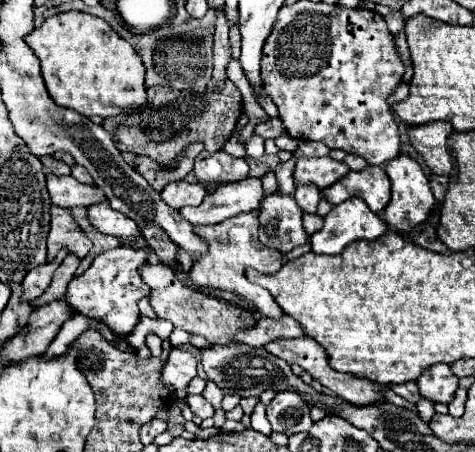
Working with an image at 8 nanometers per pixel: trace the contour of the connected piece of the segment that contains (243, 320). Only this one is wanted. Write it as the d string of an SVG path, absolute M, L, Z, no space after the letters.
M145 264L139 270L141 278L145 280L145 284L149 284L151 288L151 304L153 310L157 314L157 318L169 320L173 322L173 326L191 332L191 334L199 334L203 338L207 338L211 344L239 344L235 340L235 334L239 332L247 332L251 328L257 326L257 320L253 318L251 312L247 312L245 308L237 308L235 304L229 304L221 298L209 296L205 292L197 292L189 286L185 286L173 268L167 268L165 264Z

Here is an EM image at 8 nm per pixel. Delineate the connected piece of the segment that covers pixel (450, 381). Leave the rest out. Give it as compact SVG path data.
M435 364L427 372L423 372L423 376L417 380L417 384L425 398L429 398L433 402L449 404L459 386L459 378L451 372L449 364Z

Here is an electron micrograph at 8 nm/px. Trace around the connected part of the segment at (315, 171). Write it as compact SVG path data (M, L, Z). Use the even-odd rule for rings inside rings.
M331 156L325 158L299 158L295 166L295 182L309 184L313 182L319 190L331 186L339 178L343 178L349 172L349 166L345 162L333 160Z

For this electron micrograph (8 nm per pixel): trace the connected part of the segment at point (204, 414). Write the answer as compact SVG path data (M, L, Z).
M201 394L199 396L189 396L187 404L193 410L193 414L199 416L199 418L211 418L215 414L215 408L211 408L211 404L207 400L203 400Z

